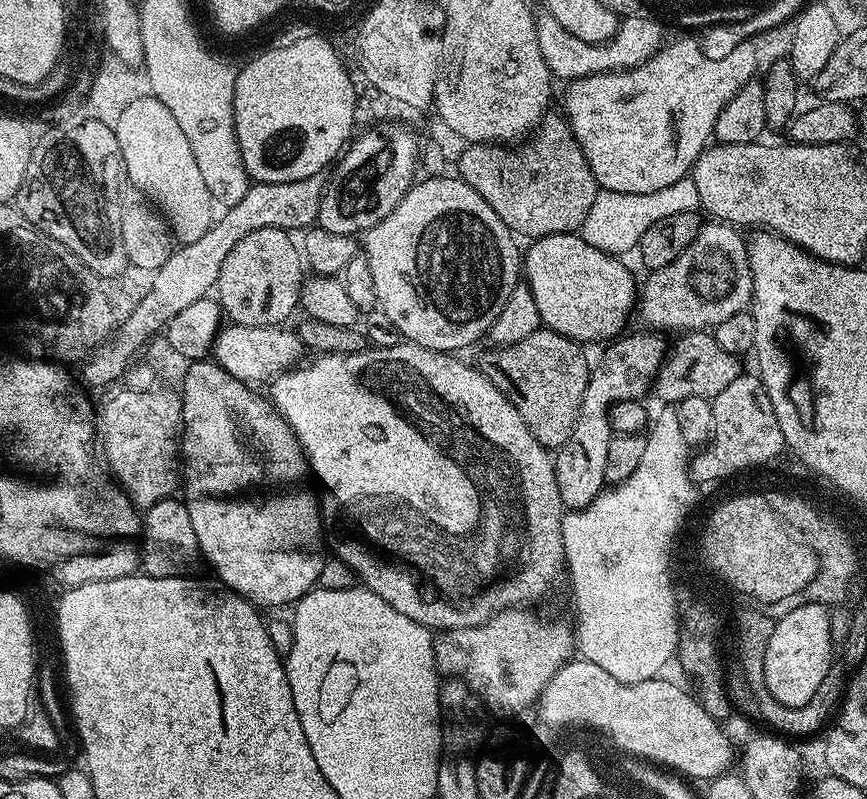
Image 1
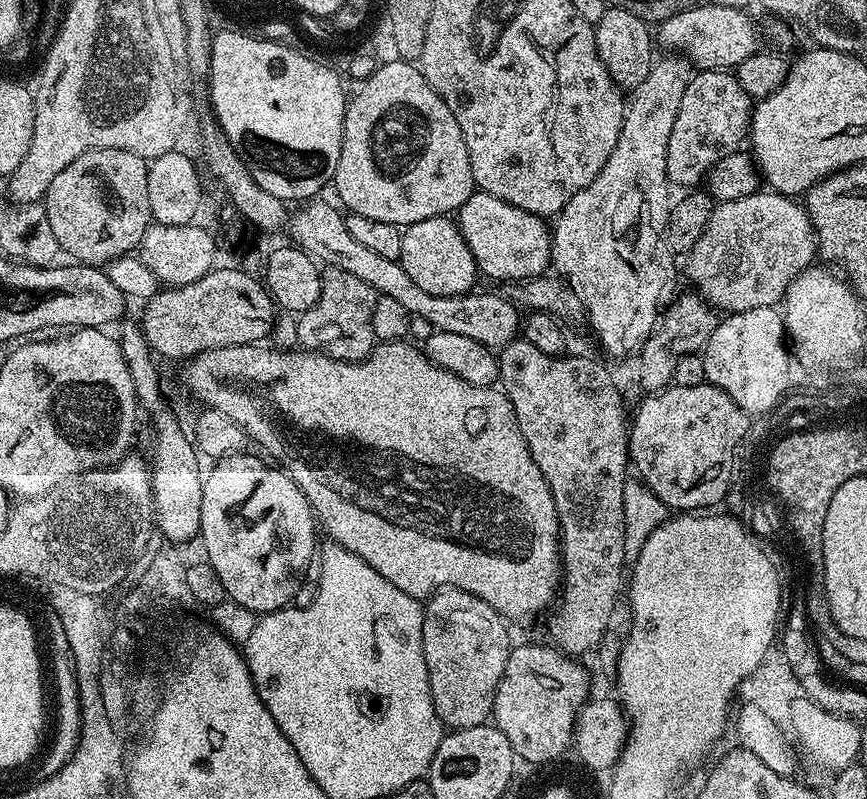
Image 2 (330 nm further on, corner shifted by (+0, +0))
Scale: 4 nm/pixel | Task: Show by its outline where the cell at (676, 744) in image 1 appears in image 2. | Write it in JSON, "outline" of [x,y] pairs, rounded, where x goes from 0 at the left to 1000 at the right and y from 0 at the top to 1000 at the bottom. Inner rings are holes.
{"outline":[[[596,805],[586,820],[584,839],[579,844],[579,854],[574,854],[574,864],[570,874],[566,900],[579,919],[584,919],[584,929],[588,929],[591,940],[601,952],[610,959],[627,956],[631,951],[641,951],[651,940],[656,940],[662,926],[664,896],[669,886],[679,875],[678,841],[659,821],[641,815],[631,805],[600,806]]]}

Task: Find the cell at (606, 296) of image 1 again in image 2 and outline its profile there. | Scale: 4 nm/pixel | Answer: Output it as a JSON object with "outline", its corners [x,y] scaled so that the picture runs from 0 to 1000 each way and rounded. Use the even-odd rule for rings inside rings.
{"outline":[[[550,238],[531,259],[528,279],[555,347],[585,353],[625,345],[633,339],[637,292],[629,272],[617,270],[597,258],[588,258],[588,253],[579,253],[579,248],[570,248],[570,243]]]}

